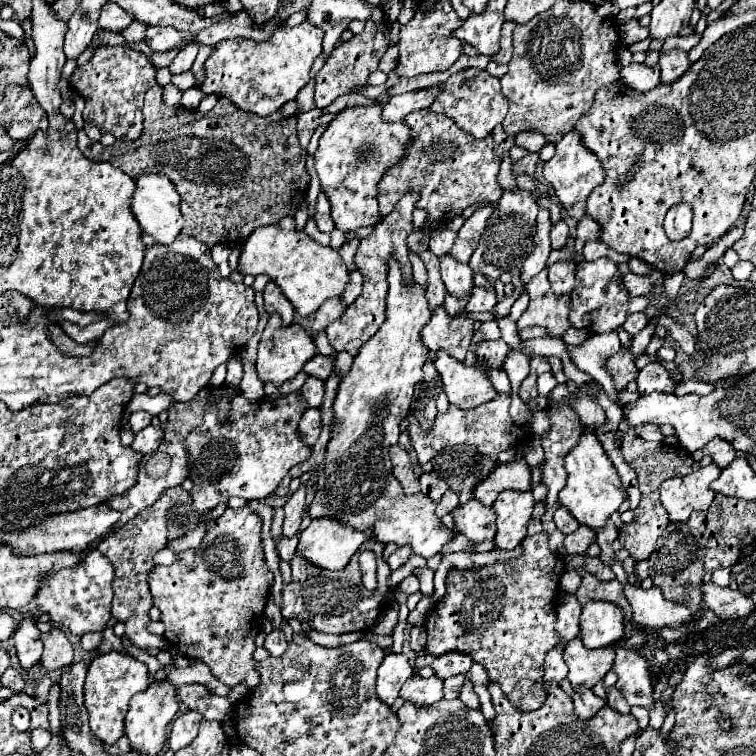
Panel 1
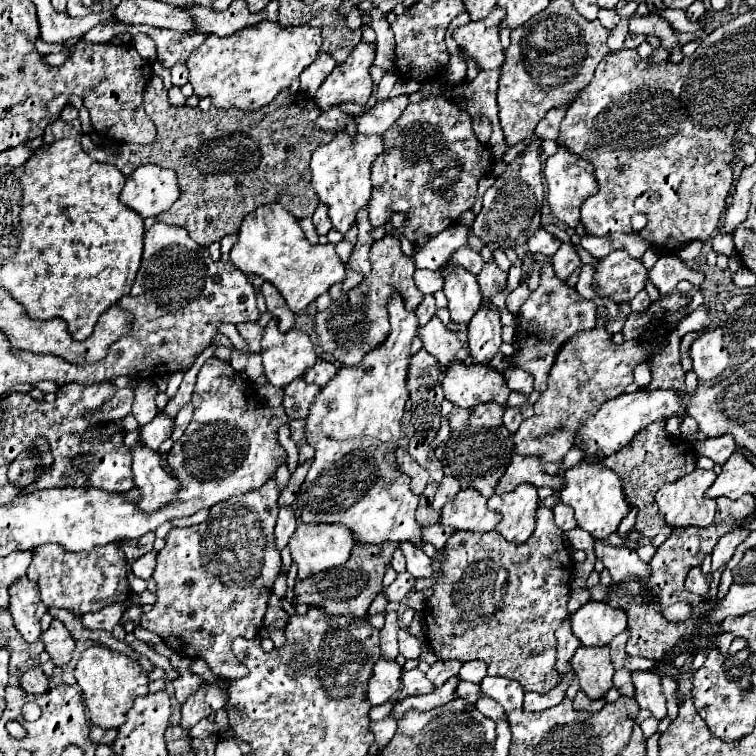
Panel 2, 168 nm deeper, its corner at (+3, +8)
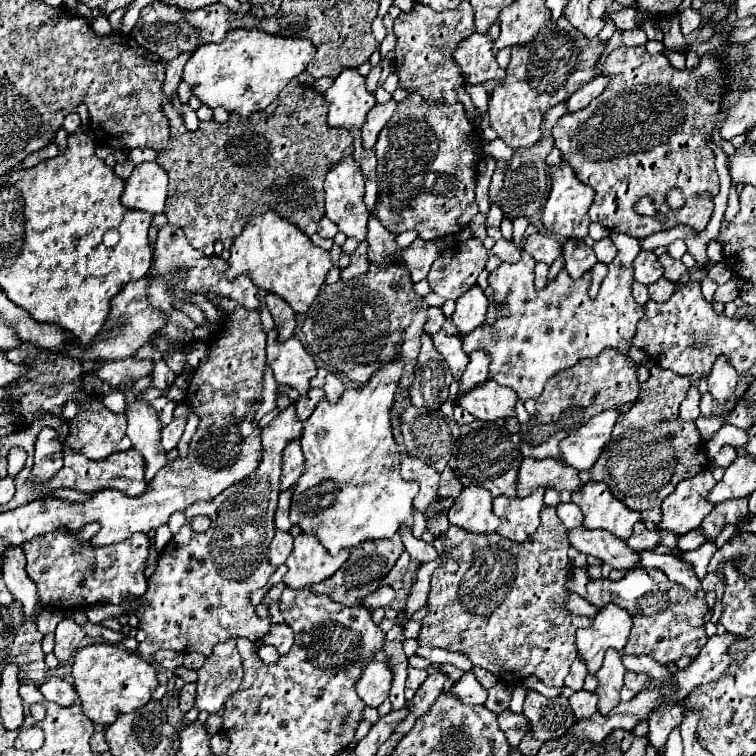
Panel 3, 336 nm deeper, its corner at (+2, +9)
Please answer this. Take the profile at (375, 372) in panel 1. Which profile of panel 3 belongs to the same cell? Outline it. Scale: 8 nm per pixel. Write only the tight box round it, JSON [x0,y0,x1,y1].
[291,344,419,554]

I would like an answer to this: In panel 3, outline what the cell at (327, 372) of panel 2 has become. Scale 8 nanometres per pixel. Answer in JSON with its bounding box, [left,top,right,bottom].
[321,370,345,400]

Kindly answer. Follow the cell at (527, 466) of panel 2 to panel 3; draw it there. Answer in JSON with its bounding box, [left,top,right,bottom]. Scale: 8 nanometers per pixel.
[517,458,581,498]

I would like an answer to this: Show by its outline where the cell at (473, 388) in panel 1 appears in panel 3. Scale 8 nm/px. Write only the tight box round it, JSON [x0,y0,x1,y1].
[457,380,517,420]

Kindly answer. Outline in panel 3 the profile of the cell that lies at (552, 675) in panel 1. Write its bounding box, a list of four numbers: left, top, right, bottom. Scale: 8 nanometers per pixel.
[523,694,577,740]

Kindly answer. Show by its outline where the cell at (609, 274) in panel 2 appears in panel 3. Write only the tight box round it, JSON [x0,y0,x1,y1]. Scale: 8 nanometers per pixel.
[633,252,663,284]

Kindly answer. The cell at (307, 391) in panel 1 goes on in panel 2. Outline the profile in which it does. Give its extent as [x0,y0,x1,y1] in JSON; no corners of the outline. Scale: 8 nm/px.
[284,379,320,419]

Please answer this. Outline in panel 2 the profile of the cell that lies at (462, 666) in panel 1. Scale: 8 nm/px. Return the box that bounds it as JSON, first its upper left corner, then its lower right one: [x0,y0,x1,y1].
[426,659,462,687]

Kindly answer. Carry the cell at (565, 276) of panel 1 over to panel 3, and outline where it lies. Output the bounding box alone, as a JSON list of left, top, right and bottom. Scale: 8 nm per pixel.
[563,238,597,278]

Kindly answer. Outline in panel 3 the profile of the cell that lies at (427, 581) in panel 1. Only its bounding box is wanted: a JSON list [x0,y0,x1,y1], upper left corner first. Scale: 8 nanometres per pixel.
[401,528,439,564]

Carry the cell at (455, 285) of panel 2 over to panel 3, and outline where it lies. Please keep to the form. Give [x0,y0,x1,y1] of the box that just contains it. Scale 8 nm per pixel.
[451,284,487,334]

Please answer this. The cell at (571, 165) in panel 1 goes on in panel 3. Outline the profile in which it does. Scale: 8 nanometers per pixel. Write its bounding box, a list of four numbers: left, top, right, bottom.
[541,162,595,238]

